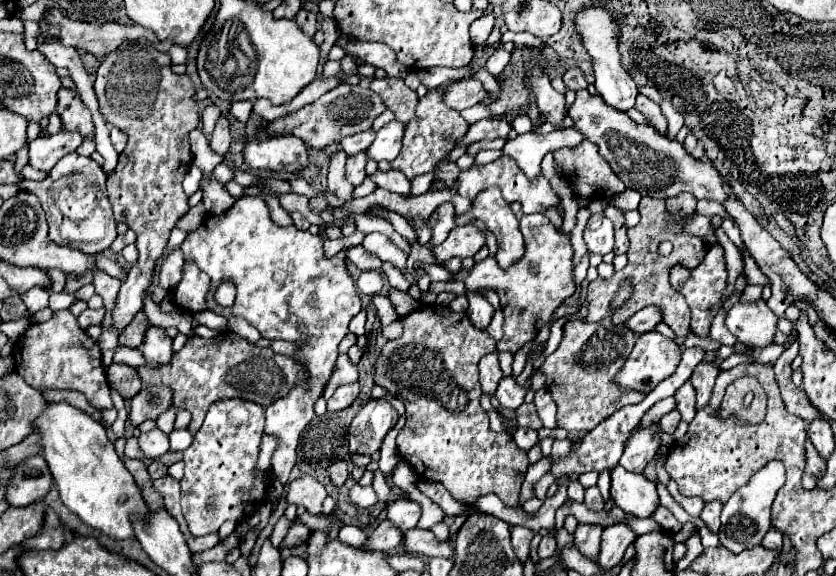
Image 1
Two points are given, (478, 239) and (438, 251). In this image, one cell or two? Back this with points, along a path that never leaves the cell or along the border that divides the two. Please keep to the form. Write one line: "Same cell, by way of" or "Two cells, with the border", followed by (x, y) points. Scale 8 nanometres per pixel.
Same cell, by way of (443, 253)

